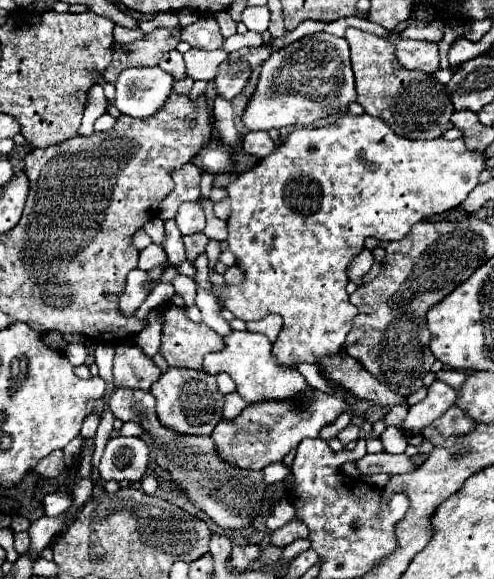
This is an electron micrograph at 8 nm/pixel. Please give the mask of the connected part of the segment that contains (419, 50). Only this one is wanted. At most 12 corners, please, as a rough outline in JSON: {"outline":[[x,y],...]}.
{"outline":[[401,39],[395,57],[405,69],[435,73],[439,49],[429,41]]}

